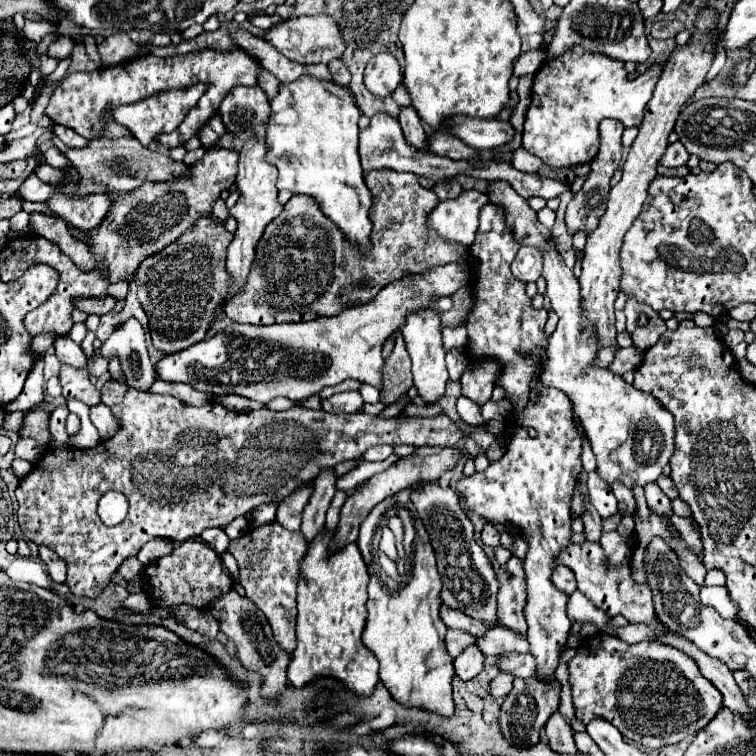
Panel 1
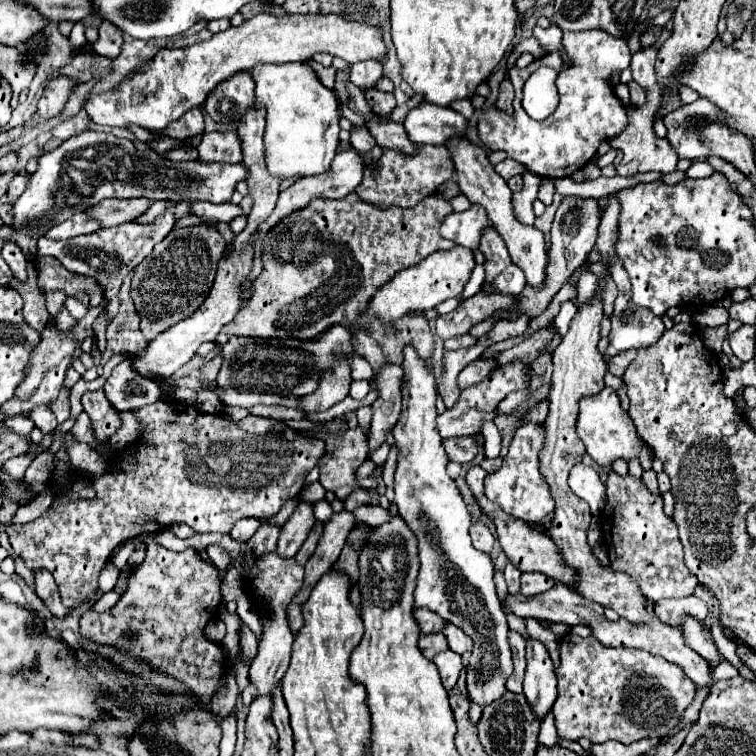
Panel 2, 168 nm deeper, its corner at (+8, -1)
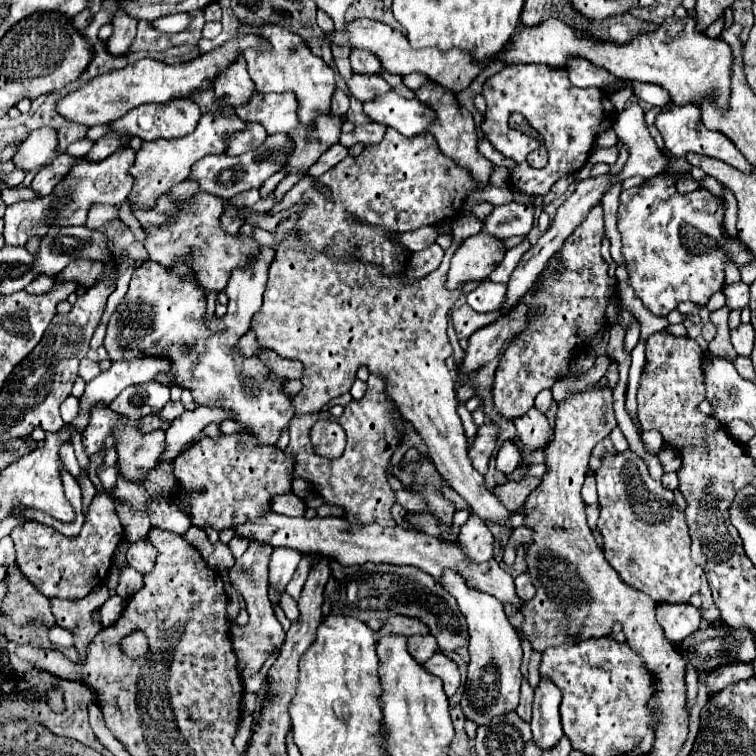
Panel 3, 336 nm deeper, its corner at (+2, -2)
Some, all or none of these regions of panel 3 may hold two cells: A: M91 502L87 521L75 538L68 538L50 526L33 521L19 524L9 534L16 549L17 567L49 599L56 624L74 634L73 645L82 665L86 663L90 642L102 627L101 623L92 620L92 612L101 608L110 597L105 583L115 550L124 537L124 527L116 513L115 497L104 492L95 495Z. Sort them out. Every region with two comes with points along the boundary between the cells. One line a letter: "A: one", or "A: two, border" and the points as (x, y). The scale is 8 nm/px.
A: two, border (104, 585), (95, 586), (79, 599), (48, 598)

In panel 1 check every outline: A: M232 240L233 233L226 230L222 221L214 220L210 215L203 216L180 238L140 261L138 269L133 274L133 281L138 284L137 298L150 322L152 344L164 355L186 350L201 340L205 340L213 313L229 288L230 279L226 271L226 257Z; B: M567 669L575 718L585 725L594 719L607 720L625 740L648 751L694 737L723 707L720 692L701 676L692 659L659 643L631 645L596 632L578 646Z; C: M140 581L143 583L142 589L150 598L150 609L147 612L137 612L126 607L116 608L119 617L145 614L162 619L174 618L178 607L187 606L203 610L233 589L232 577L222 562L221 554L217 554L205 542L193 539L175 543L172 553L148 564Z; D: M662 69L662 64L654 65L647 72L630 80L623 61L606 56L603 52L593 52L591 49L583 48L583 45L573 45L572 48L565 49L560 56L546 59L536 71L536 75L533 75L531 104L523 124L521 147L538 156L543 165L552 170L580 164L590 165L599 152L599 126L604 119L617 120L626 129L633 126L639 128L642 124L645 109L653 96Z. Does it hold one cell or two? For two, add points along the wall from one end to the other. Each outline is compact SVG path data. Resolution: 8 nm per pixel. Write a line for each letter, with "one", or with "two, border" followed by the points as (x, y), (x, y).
A: one
B: one
C: one
D: one

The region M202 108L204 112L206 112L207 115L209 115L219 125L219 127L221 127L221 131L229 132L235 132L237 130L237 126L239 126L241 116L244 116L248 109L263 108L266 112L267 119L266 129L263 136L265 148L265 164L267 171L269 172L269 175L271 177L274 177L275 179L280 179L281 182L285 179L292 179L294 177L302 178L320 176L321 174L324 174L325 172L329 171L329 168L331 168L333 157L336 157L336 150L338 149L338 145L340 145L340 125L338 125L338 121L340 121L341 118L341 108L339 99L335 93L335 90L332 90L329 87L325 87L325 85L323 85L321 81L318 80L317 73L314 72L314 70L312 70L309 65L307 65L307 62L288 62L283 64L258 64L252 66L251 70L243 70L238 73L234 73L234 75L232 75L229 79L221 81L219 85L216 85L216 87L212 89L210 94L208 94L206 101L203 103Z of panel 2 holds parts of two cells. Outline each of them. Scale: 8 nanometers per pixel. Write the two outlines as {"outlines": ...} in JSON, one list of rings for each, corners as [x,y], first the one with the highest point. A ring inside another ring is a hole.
{"outlines":[[[[307,62],[258,64],[252,66],[249,72],[255,82],[255,108],[263,108],[266,112],[267,124],[263,142],[265,164],[269,175],[282,182],[294,177],[320,176],[329,171],[333,157],[336,157],[338,145],[340,145],[338,121],[341,118],[341,108],[335,90],[325,87]]],[[[243,70],[216,85],[208,94],[202,108],[221,127],[221,131],[235,132],[241,116],[244,116],[248,109],[255,108],[255,101],[255,82],[249,70]]]]}

